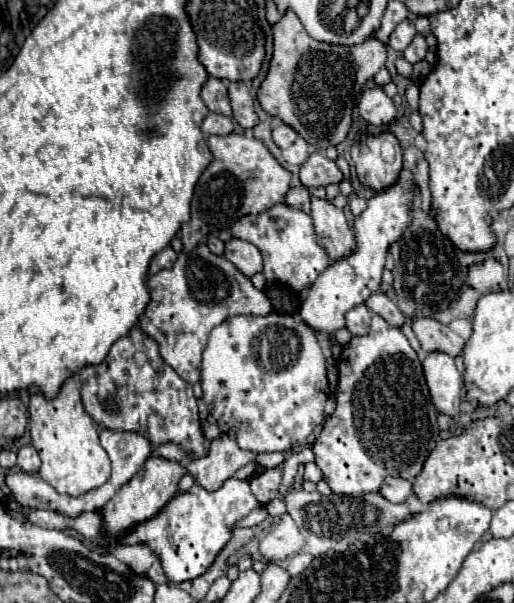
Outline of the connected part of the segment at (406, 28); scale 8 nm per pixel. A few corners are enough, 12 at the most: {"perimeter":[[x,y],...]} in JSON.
{"perimeter":[[412,18],[400,22],[388,46],[402,50],[416,36]]}

